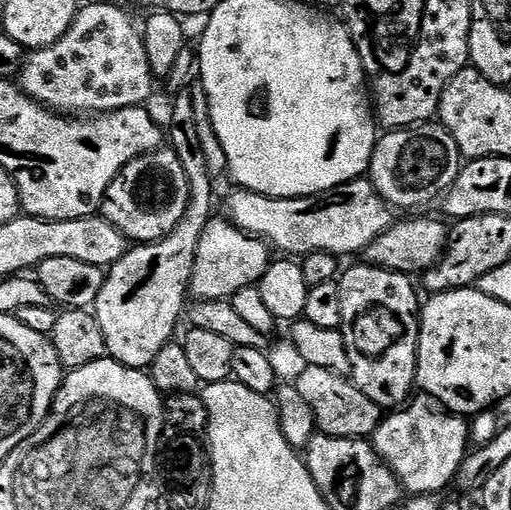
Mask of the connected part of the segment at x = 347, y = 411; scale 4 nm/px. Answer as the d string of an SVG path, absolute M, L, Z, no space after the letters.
M305 367L295 380L299 397L309 406L316 430L335 439L364 439L377 430L379 409L348 378L327 373L327 369Z

